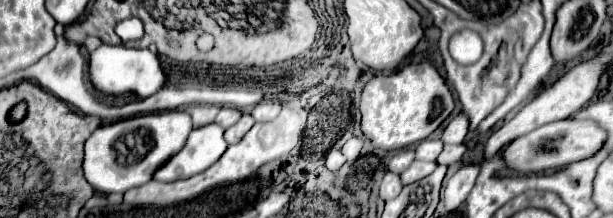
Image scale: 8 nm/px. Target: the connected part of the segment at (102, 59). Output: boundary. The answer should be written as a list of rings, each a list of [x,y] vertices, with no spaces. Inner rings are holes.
[[[104,44],[90,54],[90,80],[96,90],[104,94],[134,94],[138,98],[148,98],[164,86],[165,75],[154,52]]]

